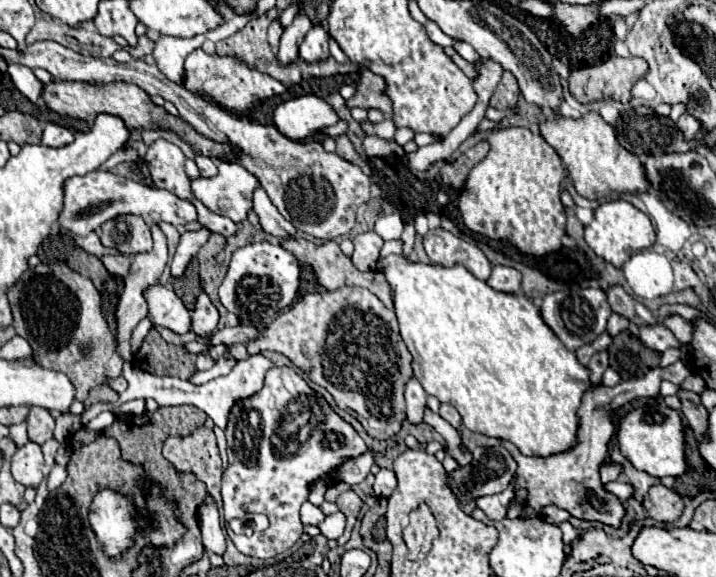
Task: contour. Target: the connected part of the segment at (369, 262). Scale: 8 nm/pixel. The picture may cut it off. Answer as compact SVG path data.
M363 232L353 238L355 252L353 252L353 264L357 270L367 272L375 268L379 260L379 252L383 248L383 238L377 232Z

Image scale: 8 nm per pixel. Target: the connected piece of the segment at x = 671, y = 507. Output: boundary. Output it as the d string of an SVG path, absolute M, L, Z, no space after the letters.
M653 484L647 498L643 500L643 508L653 520L673 522L683 512L683 498L663 484Z

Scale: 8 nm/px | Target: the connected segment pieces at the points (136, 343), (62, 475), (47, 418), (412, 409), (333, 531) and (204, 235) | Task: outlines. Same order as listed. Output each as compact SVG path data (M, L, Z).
M145 316L145 318L143 318L143 322L139 322L139 324L137 324L137 328L133 330L133 340L131 340L133 352L137 352L137 348L141 346L141 338L143 338L151 328L153 328L153 324L151 324L151 318L149 318L149 316Z
M55 464L48 476L47 487L49 491L57 489L67 478L66 466Z
M33 406L29 410L29 416L27 416L27 428L29 428L29 440L33 440L37 444L43 444L49 438L53 438L55 420L47 410Z
M411 376L405 384L405 400L407 400L407 420L419 424L423 420L427 394L415 376Z
M341 512L325 516L325 520L319 524L319 530L327 538L339 538L345 530L345 516Z
M199 230L199 232L185 232L179 246L177 246L177 252L173 256L173 262L171 262L171 276L181 276L185 272L185 266L189 264L189 260L193 258L193 254L207 242L209 238L209 230Z

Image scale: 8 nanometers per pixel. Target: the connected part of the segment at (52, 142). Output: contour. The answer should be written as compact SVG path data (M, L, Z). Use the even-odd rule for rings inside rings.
M47 122L47 124L43 126L43 138L41 138L41 144L57 148L57 146L69 144L71 140L73 140L73 132L71 132L71 130L67 130L67 128L59 126L59 124L53 124L53 122Z

